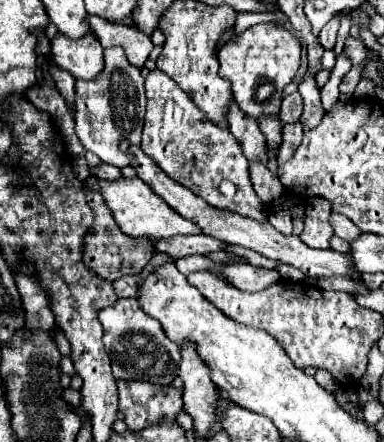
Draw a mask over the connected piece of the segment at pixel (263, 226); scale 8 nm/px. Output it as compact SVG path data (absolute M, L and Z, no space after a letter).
M130 147L128 151L132 155L132 163L130 167L136 169L136 175L138 179L142 179L156 195L160 195L176 213L180 213L184 219L196 223L200 227L200 231L204 235L212 235L224 243L232 243L232 245L240 245L240 247L246 247L246 249L252 249L268 259L274 259L274 261L280 261L280 263L286 263L286 265L292 265L296 269L300 269L302 273L306 273L308 277L322 277L322 275L346 275L346 277L352 277L356 271L352 259L346 255L346 253L336 253L332 249L326 249L326 251L316 251L308 245L304 245L300 241L300 237L286 237L282 233L278 233L270 223L258 223L258 221L252 221L252 219L246 219L246 217L240 217L232 211L220 211L216 207L210 207L206 201L202 201L200 197L196 197L192 191L188 191L186 187L174 183L174 179L170 179L148 155L144 155L144 151L140 147Z

